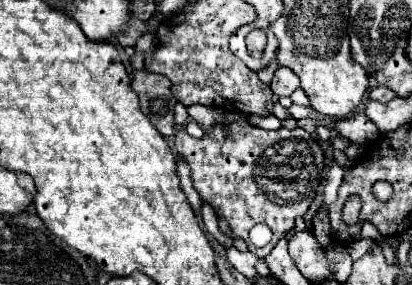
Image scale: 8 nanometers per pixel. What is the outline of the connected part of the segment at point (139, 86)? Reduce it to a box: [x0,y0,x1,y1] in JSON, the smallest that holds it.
[132,71,174,135]

